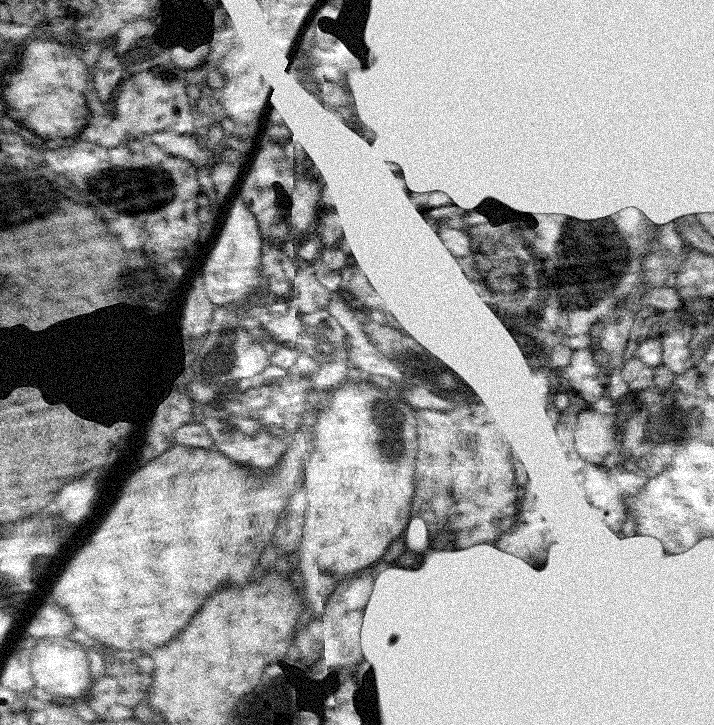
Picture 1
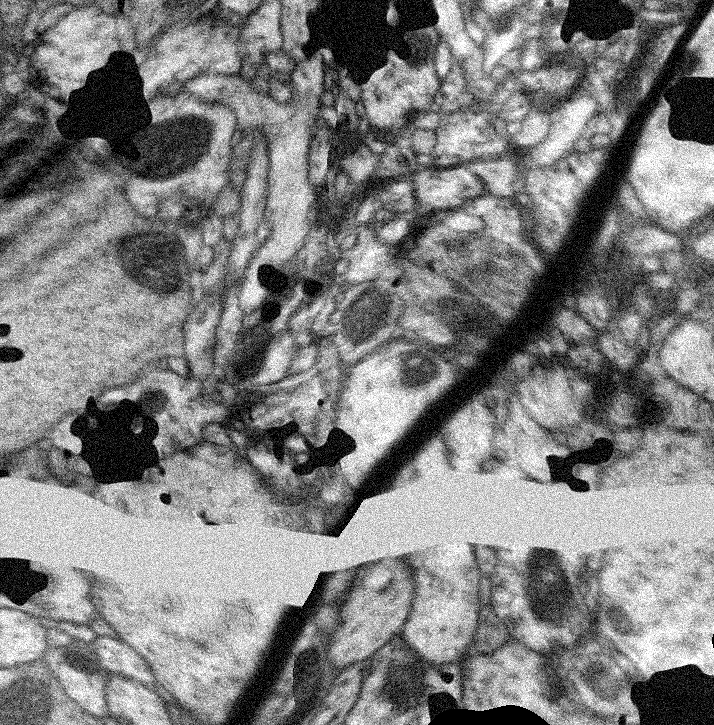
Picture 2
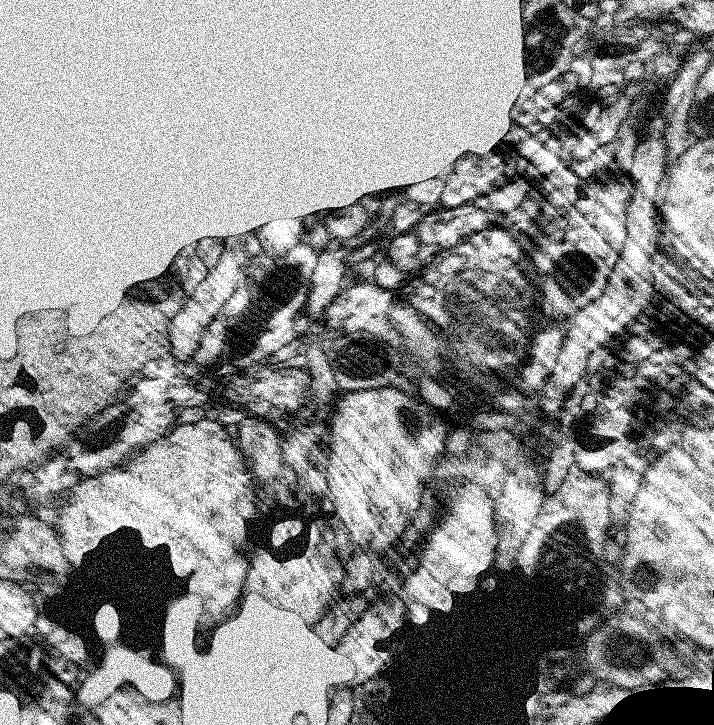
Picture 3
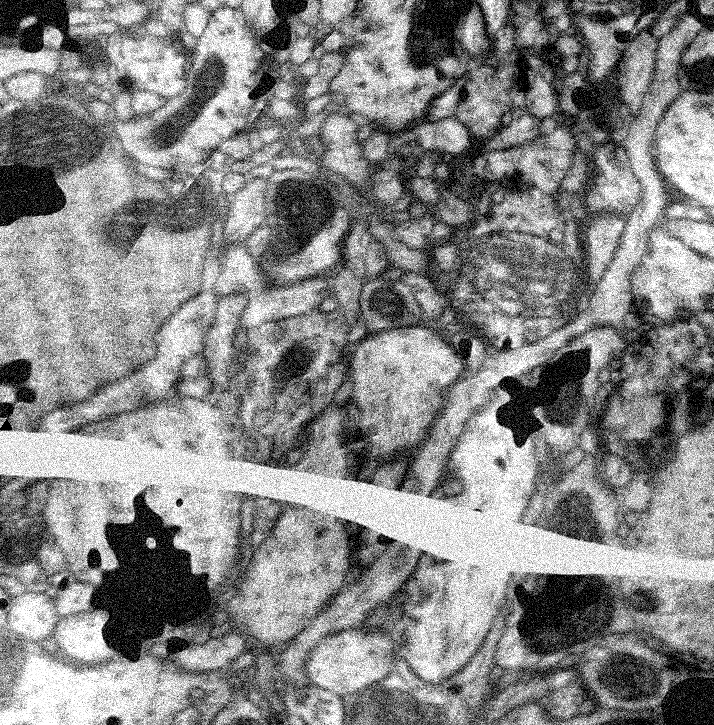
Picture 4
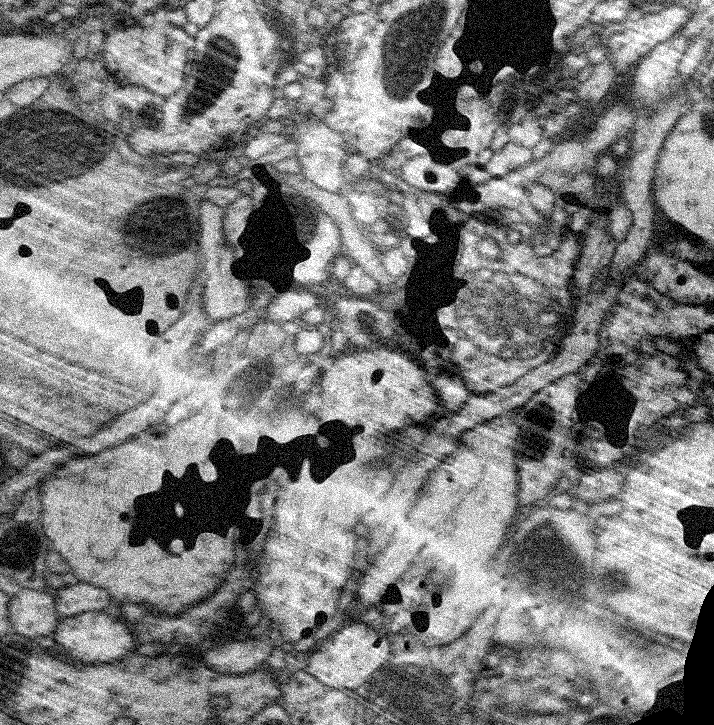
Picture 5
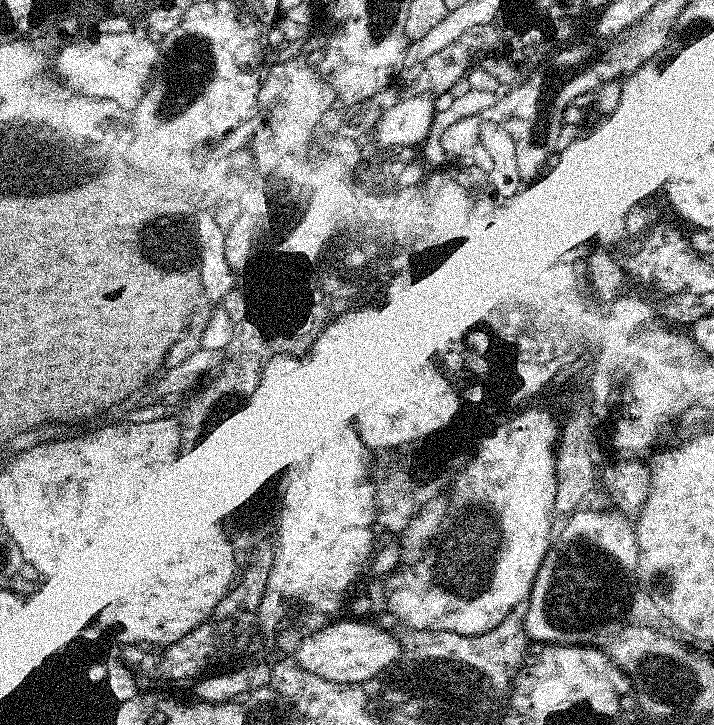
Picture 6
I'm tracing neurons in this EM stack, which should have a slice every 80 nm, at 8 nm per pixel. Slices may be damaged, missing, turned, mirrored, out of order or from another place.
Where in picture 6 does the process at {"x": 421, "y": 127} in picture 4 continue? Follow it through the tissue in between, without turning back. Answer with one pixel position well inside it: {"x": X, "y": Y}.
{"x": 407, "y": 122}

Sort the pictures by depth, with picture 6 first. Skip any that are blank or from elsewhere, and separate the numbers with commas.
6, 5, 4, 3, 2, 1

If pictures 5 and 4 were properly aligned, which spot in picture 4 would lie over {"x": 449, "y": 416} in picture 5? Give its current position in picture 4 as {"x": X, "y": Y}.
{"x": 472, "y": 372}

